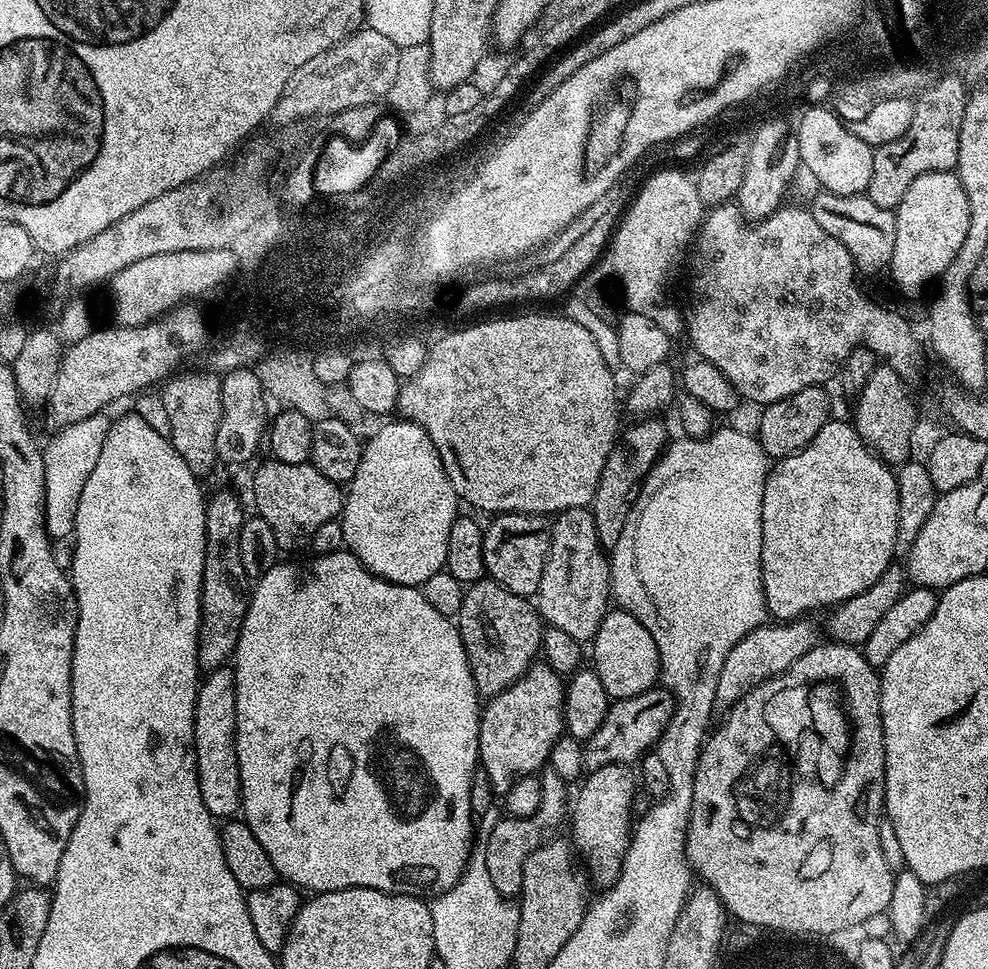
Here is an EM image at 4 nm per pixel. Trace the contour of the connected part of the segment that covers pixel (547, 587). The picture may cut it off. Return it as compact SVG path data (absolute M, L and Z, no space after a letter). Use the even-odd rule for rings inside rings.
M567 508L551 521L552 545L542 570L538 611L551 627L588 642L610 611L612 570L605 549L600 547L596 523L588 508Z

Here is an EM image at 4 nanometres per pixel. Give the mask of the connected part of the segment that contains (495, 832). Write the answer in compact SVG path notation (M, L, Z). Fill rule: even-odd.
M551 770L545 771L540 776L542 786L542 802L538 802L538 810L532 816L509 816L505 815L488 832L488 841L484 844L482 855L486 862L486 870L490 874L490 882L509 898L519 897L522 886L522 866L526 858L534 850L542 847L547 840L553 839L560 828L560 823L565 823L570 812L569 785L558 774Z

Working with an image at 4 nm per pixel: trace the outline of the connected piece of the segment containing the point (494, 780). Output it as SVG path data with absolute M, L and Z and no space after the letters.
M536 662L509 688L483 705L480 713L479 763L486 770L488 780L497 793L507 792L517 778L539 773L548 764L553 746L566 732L565 691L565 677L555 672L549 664Z

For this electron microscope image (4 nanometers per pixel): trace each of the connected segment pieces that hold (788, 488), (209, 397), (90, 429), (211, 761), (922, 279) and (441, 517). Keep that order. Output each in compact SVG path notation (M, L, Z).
M829 418L814 434L814 438L807 446L793 456L785 456L780 464L771 469L768 479L764 481L764 497L762 498L762 554L760 555L760 569L762 570L762 582L764 583L764 601L768 604L768 611L777 621L791 622L803 617L811 608L824 608L841 604L843 600L854 598L854 594L862 594L874 582L878 582L880 575L893 563L896 556L896 535L898 534L898 514L900 503L898 502L898 482L896 472L885 464L871 448L865 444L862 437L856 433L855 427L844 420Z
M212 370L211 372L184 372L181 376L173 375L159 389L161 392L158 404L169 419L169 437L174 450L198 478L210 475L212 467L218 464L216 439L222 418L220 382L221 377Z
M96 412L79 422L57 429L54 436L43 445L43 468L46 486L44 487L44 522L49 537L68 537L75 531L78 502L81 501L82 489L98 462L102 446L108 437L112 425L107 413Z
M231 667L216 668L201 679L196 689L195 726L192 737L196 743L196 777L202 790L202 802L213 818L232 818L241 811L240 767L236 757L236 674Z
M955 171L931 172L922 174L906 190L906 198L902 198L896 213L896 237L894 238L894 254L890 265L890 273L901 284L904 290L922 288L939 281L940 276L954 262L962 240L966 238L966 230L970 226L970 206L966 200L966 190L962 190L962 182Z
M400 418L398 422L385 421L382 430L372 439L365 441L360 453L358 470L355 471L354 478L349 481L344 494L340 525L343 530L345 547L353 556L358 557L374 575L380 576L392 584L421 587L431 575L443 571L446 560L447 539L450 538L450 529L459 513L458 506L460 507L460 499L456 495L453 484L449 482L449 476L445 472L444 463L438 454L437 447L434 446L434 442L430 441L430 436L426 434L424 428L407 418Z

